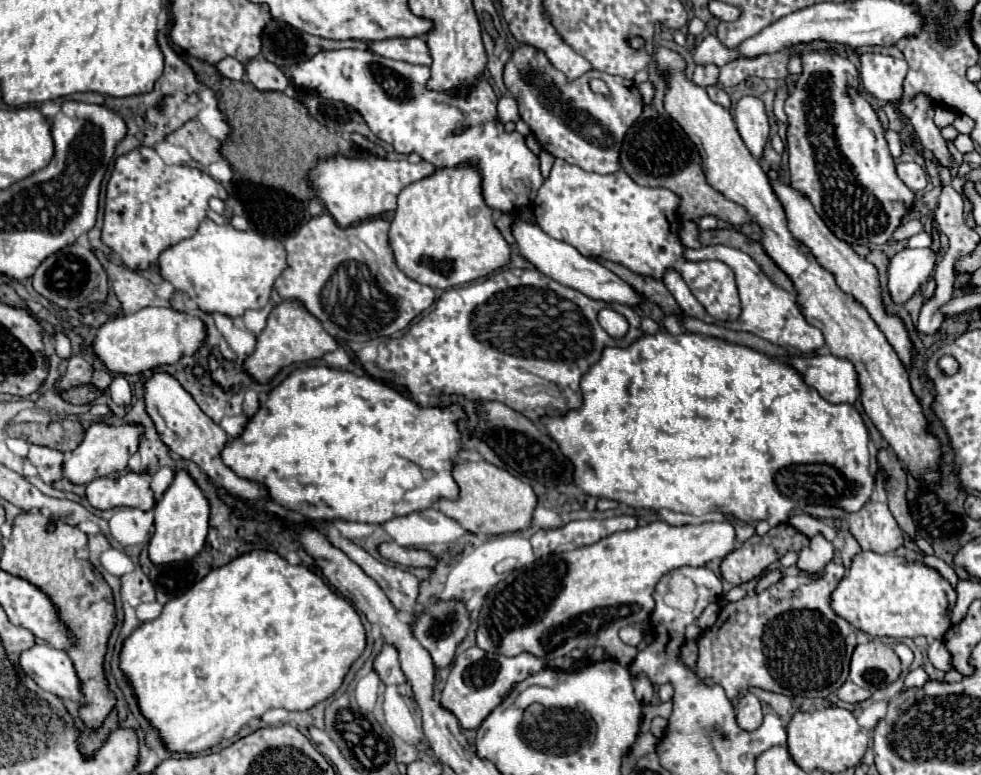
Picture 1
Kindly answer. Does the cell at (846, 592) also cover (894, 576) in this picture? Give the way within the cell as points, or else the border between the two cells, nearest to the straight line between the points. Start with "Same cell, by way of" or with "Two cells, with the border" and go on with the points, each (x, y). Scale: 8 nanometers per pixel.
Same cell, by way of (869, 596)

